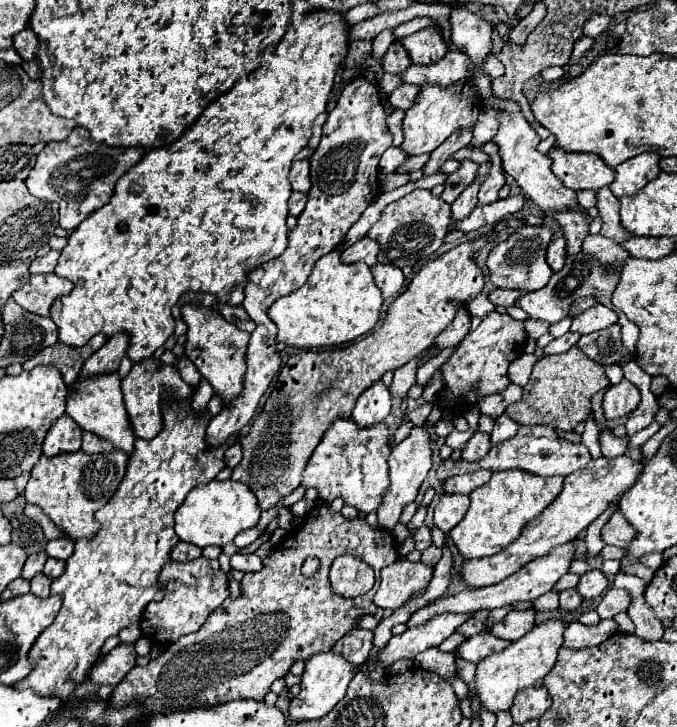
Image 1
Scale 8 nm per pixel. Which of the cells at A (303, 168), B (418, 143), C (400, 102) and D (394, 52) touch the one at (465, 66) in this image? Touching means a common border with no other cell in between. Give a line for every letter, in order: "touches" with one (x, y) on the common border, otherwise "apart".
A: apart
B: touches (442, 85)
C: touches (411, 83)
D: touches (405, 68)

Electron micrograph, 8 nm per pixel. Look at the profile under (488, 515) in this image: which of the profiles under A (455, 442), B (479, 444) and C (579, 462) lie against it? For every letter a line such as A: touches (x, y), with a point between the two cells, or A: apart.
A: apart
B: apart
C: touches (528, 472)

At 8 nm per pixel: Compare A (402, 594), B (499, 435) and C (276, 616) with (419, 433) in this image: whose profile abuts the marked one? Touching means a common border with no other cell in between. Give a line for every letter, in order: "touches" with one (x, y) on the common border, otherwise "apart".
A: apart
B: apart
C: touches (384, 529)

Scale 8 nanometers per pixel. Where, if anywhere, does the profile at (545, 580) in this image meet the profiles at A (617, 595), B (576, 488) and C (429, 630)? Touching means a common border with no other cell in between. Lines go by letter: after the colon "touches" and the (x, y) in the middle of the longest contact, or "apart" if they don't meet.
A: apart
B: touches (522, 567)
C: touches (437, 614)

